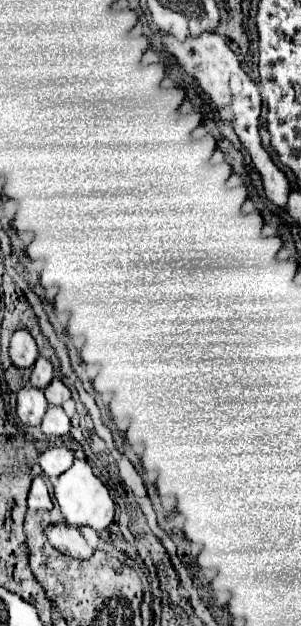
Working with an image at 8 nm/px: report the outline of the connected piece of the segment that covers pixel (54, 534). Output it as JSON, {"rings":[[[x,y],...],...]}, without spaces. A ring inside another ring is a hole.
{"rings":[[[50,525],[46,529],[46,537],[48,541],[64,555],[74,557],[74,559],[88,559],[94,549],[86,543],[86,539],[82,537],[82,533],[76,527],[66,527],[62,525]]]}

